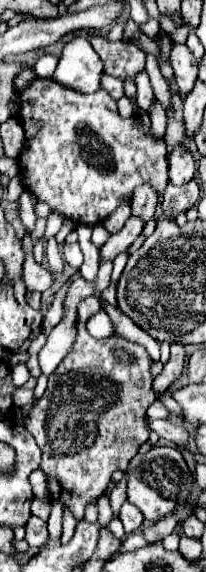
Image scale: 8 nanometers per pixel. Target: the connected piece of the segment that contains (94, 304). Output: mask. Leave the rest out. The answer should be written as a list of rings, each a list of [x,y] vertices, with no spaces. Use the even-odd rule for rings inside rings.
[[[95,296],[79,302],[75,348],[49,376],[45,394],[35,402],[27,418],[27,430],[43,450],[39,468],[47,476],[47,496],[51,502],[59,502],[69,510],[77,522],[85,514],[85,504],[105,492],[111,474],[115,470],[125,470],[137,448],[149,440],[143,416],[155,400],[151,376],[155,362],[149,352],[119,334],[103,340],[89,334],[87,320],[99,310],[101,306]],[[113,348],[133,352],[137,358],[135,364],[119,364],[113,358]]]

